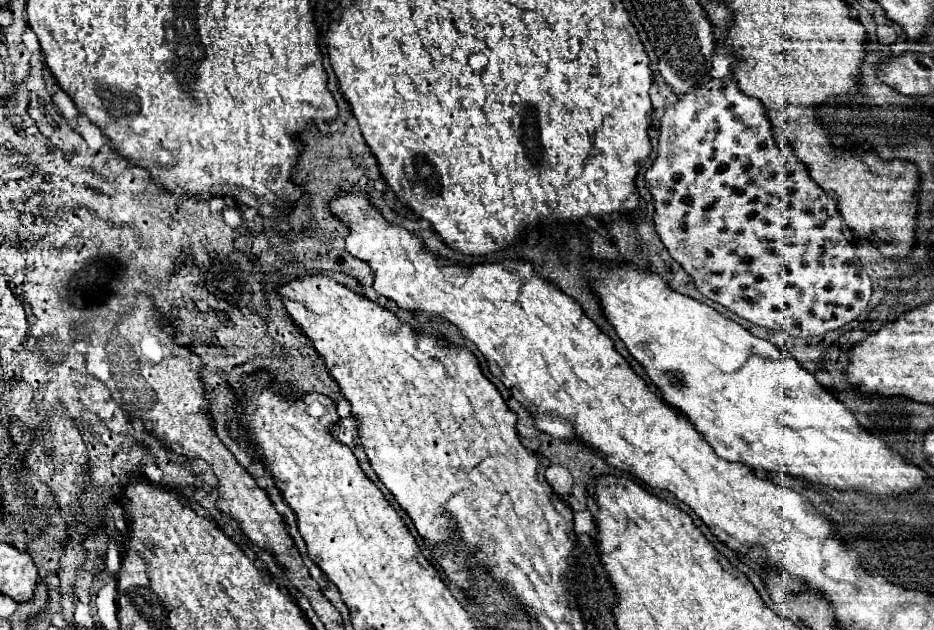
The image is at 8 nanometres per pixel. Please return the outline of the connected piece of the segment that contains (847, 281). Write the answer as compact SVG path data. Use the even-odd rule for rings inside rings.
M712 78L708 84L700 84L692 88L692 92L686 92L684 96L678 96L676 104L666 108L664 116L660 118L660 138L658 138L658 156L652 162L652 166L646 170L646 188L650 190L654 198L654 226L662 240L662 244L668 248L670 256L682 264L682 268L694 278L696 288L710 300L720 302L740 318L776 330L785 332L793 337L806 338L820 336L832 330L842 328L844 324L852 322L868 304L872 286L866 270L862 268L860 260L854 252L854 236L842 222L842 216L838 212L838 204L834 198L830 198L810 176L802 162L796 160L792 150L780 148L776 142L770 120L766 118L764 104L758 98L746 96L736 80L732 78Z

